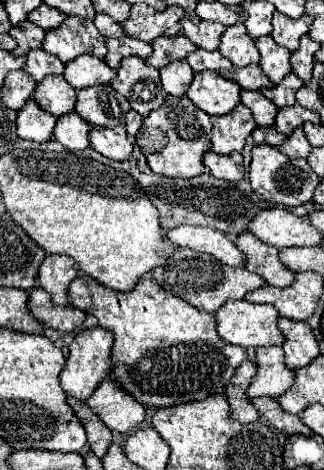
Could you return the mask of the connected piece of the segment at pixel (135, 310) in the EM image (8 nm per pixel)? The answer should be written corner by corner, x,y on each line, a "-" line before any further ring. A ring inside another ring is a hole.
79,275
69,285
71,305
97,317
101,327
115,333
113,367
117,383
147,407
143,425
149,425
159,407
189,403
225,391
235,369
245,363
247,349
233,347
217,335
215,315
185,303
157,285
155,279
141,279
133,291
101,287
93,277

